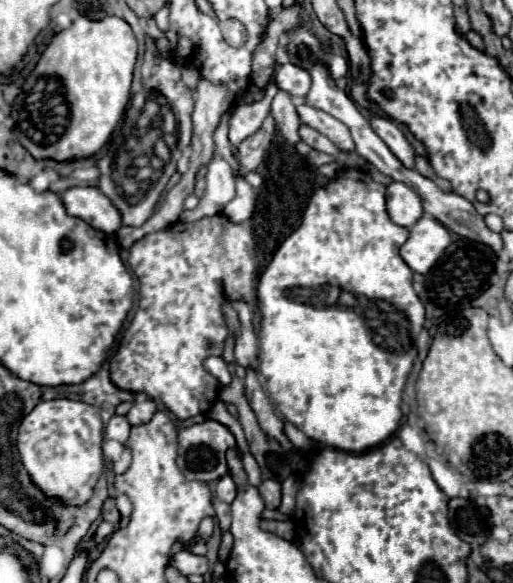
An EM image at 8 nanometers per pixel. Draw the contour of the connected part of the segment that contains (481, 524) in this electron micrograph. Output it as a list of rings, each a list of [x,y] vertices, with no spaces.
[[[460,496],[450,498],[448,518],[454,532],[472,548],[482,546],[490,536],[490,530],[492,530],[490,512],[482,510],[482,506],[478,506],[470,498],[460,498]]]

